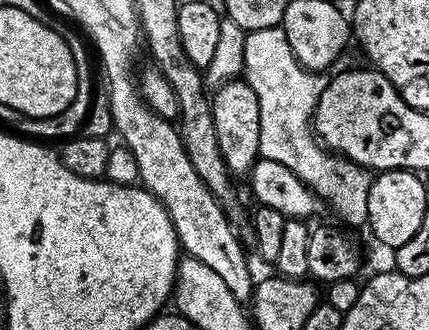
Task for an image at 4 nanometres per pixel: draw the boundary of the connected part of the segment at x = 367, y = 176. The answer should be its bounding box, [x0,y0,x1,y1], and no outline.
[242,27,373,225]

